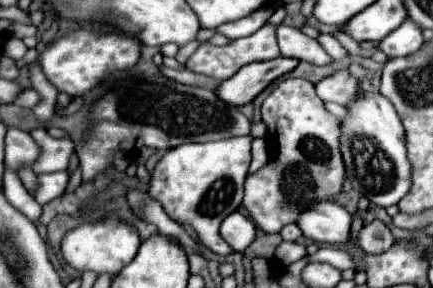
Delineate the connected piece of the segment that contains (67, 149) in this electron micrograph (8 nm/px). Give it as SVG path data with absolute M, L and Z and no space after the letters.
M38 128L32 130L30 136L34 142L42 148L42 154L38 162L32 166L34 172L58 172L58 170L68 170L70 156L74 154L74 142L64 136L64 138L52 138L46 130Z

